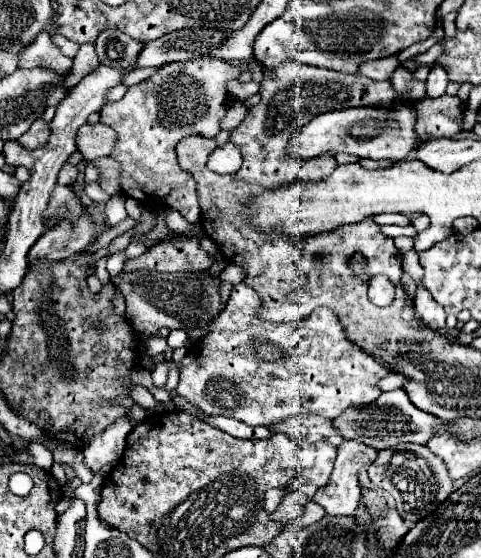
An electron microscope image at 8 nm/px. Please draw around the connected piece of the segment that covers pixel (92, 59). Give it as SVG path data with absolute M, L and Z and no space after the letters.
M86 42L82 44L74 58L74 66L72 66L72 74L76 80L80 80L82 76L86 76L88 72L92 72L94 68L99 66L98 55L94 52L94 44Z

